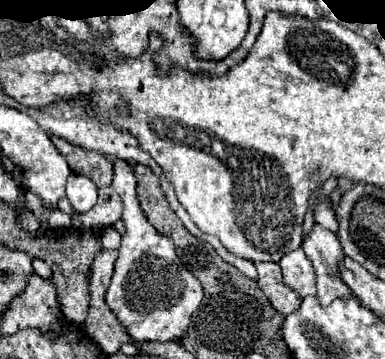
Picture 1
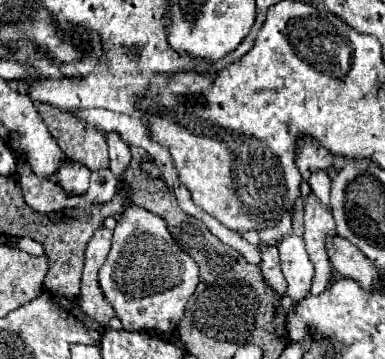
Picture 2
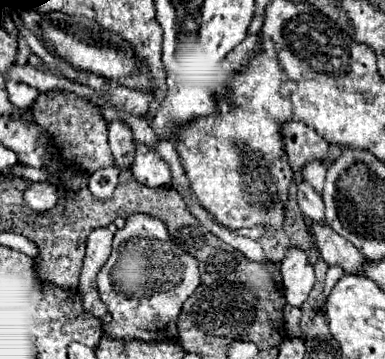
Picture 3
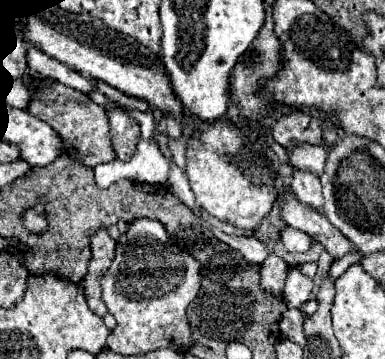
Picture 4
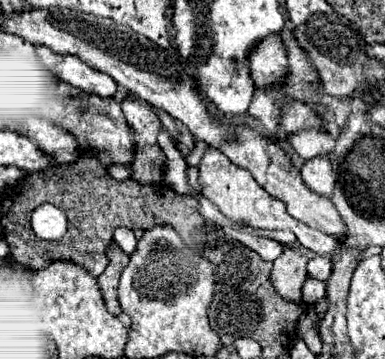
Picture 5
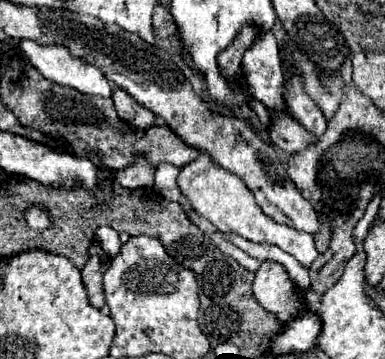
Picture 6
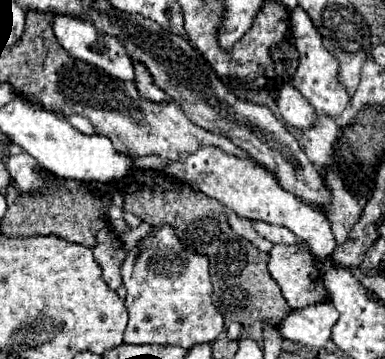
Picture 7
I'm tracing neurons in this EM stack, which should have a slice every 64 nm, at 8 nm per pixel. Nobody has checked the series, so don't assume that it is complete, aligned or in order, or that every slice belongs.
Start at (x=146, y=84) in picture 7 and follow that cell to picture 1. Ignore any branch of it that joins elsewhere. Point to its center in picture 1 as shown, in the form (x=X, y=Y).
(x=153, y=294)

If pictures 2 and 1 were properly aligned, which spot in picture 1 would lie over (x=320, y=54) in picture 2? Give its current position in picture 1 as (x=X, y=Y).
(x=322, y=65)

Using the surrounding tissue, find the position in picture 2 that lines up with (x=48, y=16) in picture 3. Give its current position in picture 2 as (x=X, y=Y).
(x=50, y=16)

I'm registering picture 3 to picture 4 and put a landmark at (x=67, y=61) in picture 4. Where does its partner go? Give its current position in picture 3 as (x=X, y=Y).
(x=66, y=62)

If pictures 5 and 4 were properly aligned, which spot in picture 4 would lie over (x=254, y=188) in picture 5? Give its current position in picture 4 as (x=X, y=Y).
(x=240, y=190)

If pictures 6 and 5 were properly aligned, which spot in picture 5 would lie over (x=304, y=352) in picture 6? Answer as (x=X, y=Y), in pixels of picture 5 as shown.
(x=320, y=347)

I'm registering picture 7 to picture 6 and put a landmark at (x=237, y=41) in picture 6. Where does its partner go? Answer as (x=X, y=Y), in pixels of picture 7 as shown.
(x=259, y=31)

